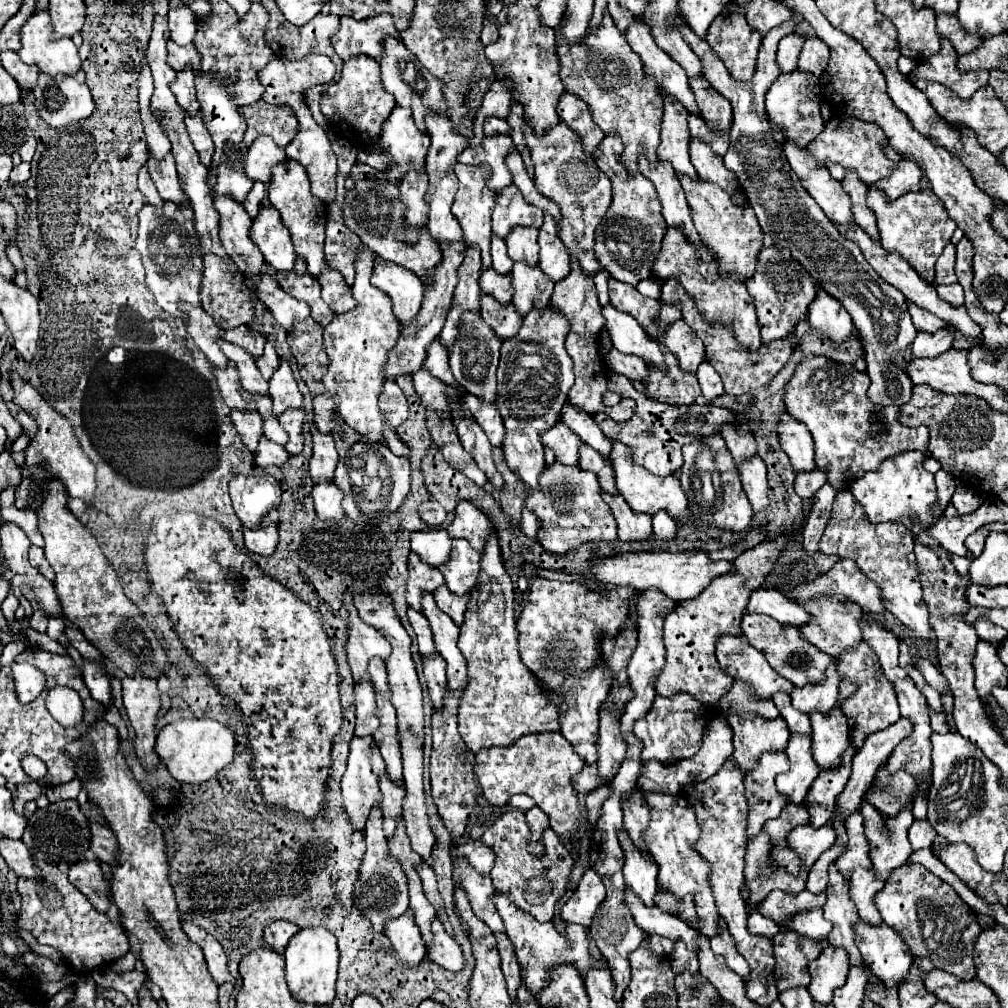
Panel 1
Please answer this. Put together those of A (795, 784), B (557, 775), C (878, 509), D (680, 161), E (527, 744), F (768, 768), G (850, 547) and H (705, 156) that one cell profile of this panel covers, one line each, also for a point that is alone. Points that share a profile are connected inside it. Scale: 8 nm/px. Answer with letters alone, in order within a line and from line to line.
A
B E
C
D
F
G
H

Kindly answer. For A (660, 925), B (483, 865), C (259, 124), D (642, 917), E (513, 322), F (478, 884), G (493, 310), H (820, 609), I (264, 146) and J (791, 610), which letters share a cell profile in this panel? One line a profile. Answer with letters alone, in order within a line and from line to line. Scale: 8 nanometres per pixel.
A D
B
C
E G
F
H
I
J

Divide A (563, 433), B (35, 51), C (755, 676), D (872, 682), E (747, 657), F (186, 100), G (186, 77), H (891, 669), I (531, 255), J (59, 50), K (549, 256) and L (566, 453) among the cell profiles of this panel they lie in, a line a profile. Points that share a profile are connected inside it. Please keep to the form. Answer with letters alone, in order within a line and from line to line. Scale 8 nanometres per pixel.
A L
B J
C E
D
F G
H
I
K

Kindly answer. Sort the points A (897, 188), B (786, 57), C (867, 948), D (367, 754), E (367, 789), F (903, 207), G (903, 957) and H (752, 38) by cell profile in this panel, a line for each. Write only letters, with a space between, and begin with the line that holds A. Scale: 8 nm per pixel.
A
B
C G
D E
F
H

